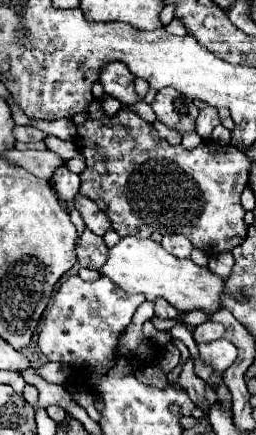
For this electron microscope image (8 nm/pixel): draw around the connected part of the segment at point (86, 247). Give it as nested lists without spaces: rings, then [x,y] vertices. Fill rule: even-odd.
[[[85,227],[85,231],[79,235],[77,239],[77,261],[81,267],[87,269],[99,269],[105,261],[105,253],[107,253],[107,245],[103,241],[103,237],[97,237],[93,231],[89,231]]]

